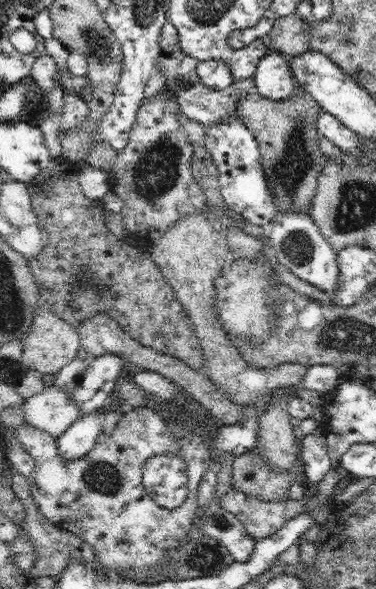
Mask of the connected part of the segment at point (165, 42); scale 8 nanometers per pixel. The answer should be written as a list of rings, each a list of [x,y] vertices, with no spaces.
[[[167,20],[163,25],[160,41],[160,51],[156,58],[156,68],[165,76],[166,87],[163,91],[172,95],[177,101],[177,106],[180,108],[180,112],[192,121],[197,121],[203,126],[214,125],[218,122],[226,121],[227,117],[234,115],[236,102],[253,90],[256,90],[256,85],[252,76],[243,80],[236,80],[223,91],[213,91],[213,89],[207,89],[201,82],[199,75],[196,71],[198,60],[187,56],[180,47],[177,38],[176,28],[172,25],[172,22]]]

